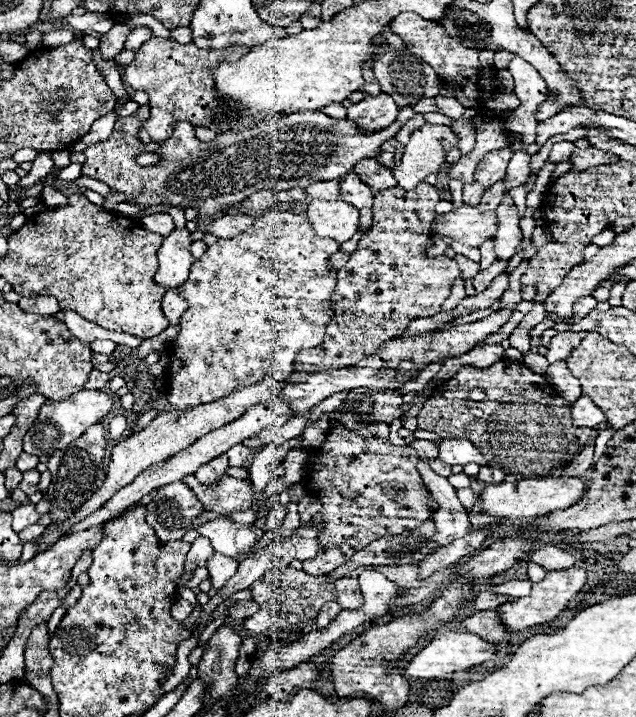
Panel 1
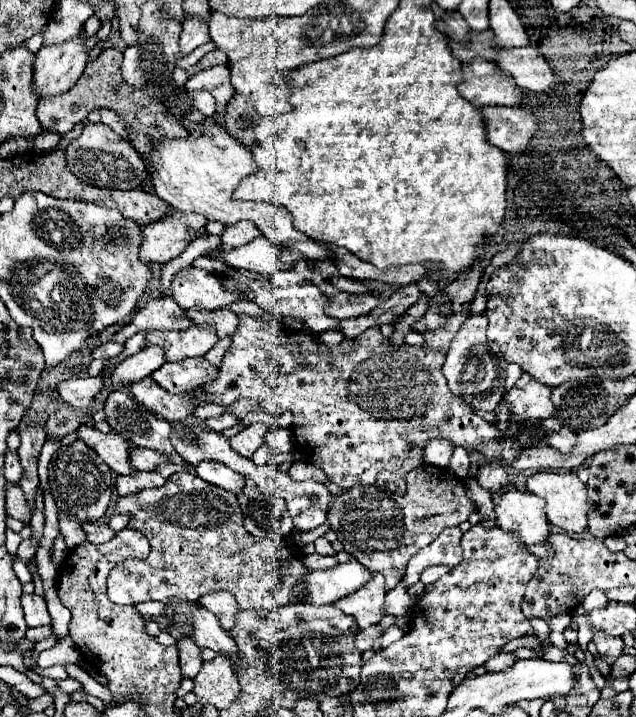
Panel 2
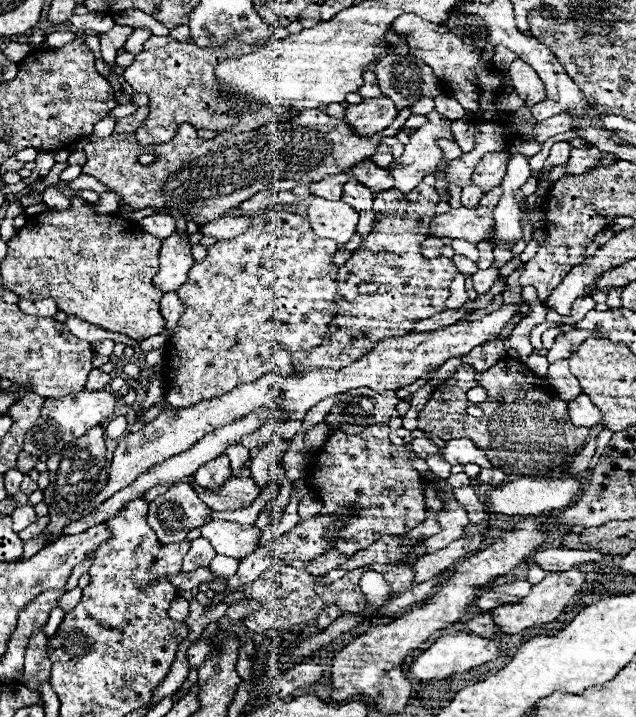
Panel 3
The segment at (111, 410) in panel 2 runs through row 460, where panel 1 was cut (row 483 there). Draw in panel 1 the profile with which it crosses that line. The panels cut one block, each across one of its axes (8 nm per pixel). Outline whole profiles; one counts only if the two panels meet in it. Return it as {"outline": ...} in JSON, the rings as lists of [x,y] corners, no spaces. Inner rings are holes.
{"outline":[[[180,480],[164,486],[158,496],[160,500],[152,500],[146,506],[146,522],[156,530],[162,542],[182,540],[188,526],[206,512],[196,494]]]}

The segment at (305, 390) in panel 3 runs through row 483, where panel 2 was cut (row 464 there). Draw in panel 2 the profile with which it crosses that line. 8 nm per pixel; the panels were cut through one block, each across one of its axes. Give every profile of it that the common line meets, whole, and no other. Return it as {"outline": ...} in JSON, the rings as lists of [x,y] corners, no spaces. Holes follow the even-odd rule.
{"outline":[[[82,424],[78,428],[78,438],[84,440],[116,474],[136,472],[136,468],[130,464],[130,444],[122,436],[114,432],[102,434],[100,430]]]}

